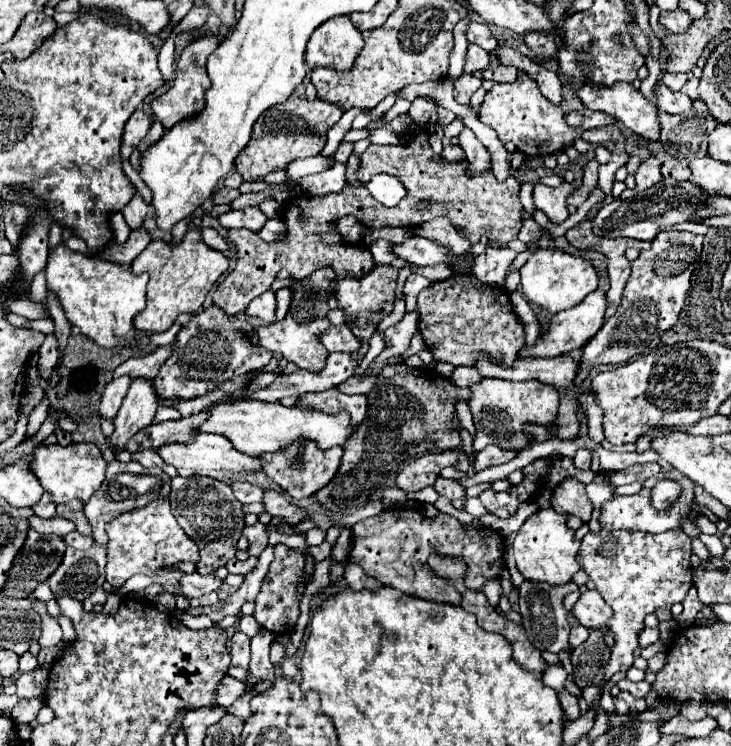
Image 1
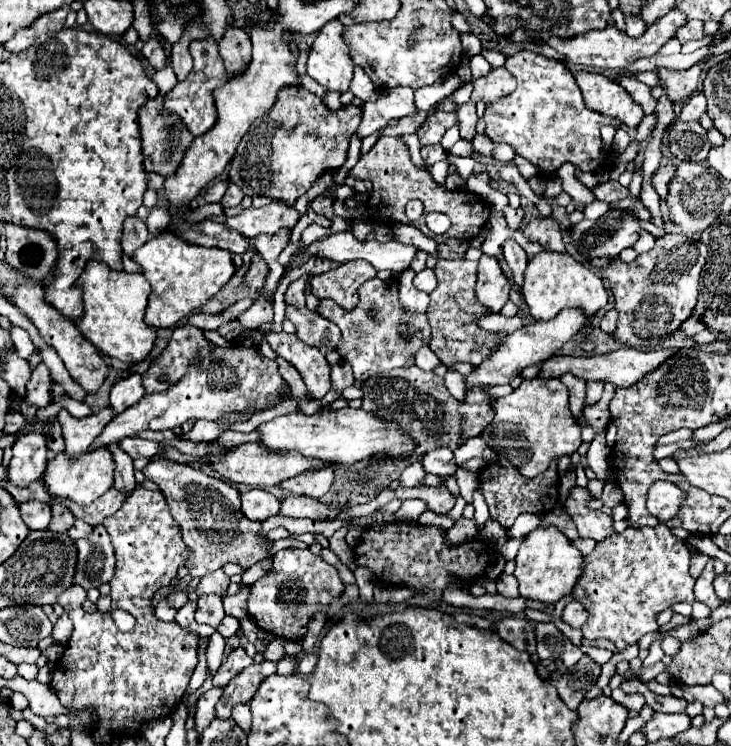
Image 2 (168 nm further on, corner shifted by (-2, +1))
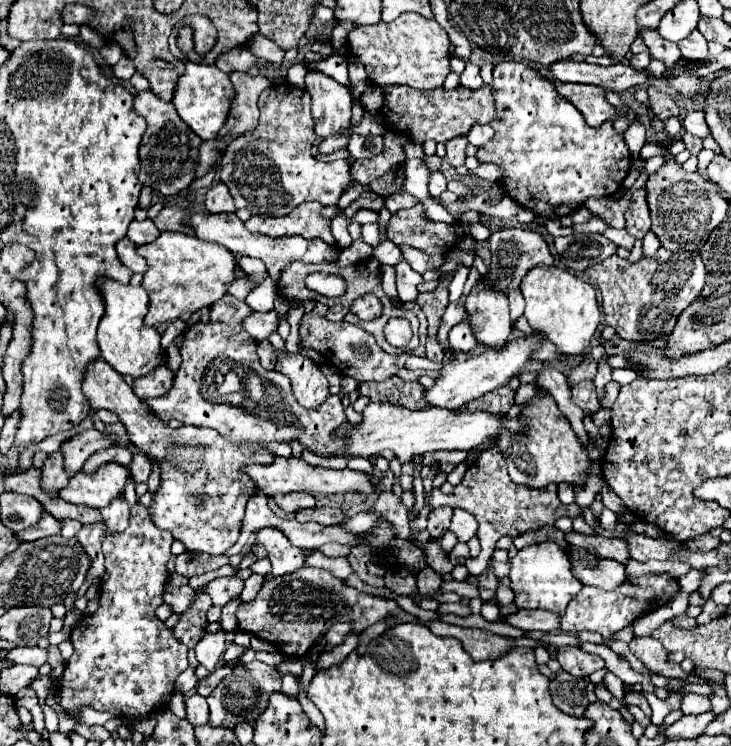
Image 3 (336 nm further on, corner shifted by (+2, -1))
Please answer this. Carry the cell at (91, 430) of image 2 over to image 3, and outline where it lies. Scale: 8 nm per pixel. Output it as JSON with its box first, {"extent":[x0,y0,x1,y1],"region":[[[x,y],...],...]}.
{"extent":[42,453,68,497],"region":[[[58,453],[48,455],[46,463],[42,465],[42,489],[48,491],[52,497],[60,493],[60,489],[66,487],[68,475],[62,471],[62,459],[58,459]]]}

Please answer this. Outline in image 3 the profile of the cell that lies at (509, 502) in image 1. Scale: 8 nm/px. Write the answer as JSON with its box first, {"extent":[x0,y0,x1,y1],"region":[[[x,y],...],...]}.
{"extent":[428,447,580,575],"region":[[[490,447],[482,453],[478,453],[474,463],[468,465],[462,483],[458,487],[454,487],[454,491],[450,495],[444,495],[440,489],[432,489],[428,509],[432,511],[438,505],[450,505],[454,509],[464,509],[464,511],[472,513],[478,521],[478,539],[482,545],[482,553],[476,559],[466,561],[466,569],[470,571],[470,575],[480,575],[488,567],[488,563],[492,559],[492,551],[500,537],[510,535],[512,539],[516,539],[518,535],[522,535],[526,531],[536,531],[540,527],[554,525],[554,521],[558,517],[576,519],[580,515],[580,507],[576,503],[574,505],[560,503],[558,487],[554,487],[554,485],[550,485],[546,489],[530,489],[530,487],[516,485],[506,471],[506,463],[504,463],[502,451],[498,447]]]}

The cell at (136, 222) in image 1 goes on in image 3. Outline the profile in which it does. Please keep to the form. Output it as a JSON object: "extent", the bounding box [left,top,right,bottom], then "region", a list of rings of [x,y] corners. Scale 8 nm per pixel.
{"extent":[116,237,146,275],"region":[[[126,237],[118,241],[116,251],[118,251],[118,259],[120,259],[132,273],[140,273],[140,275],[146,273],[146,261],[136,253],[134,243],[130,243]]]}

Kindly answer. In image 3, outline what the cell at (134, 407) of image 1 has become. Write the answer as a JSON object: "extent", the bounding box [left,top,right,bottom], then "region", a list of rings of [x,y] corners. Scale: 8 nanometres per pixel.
{"extent":[100,499,130,533],"region":[[[114,499],[114,503],[110,503],[110,507],[104,507],[100,513],[108,533],[122,533],[128,527],[130,509],[126,499]]]}

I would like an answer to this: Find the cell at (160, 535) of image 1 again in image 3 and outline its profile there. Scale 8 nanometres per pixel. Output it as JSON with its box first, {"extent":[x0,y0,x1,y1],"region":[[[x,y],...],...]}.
{"extent":[60,503,188,719],"region":[[[136,503],[130,509],[130,527],[122,535],[104,535],[102,553],[104,553],[104,575],[100,579],[100,607],[94,615],[82,617],[72,631],[74,655],[66,663],[62,681],[60,681],[60,705],[70,711],[77,719],[76,711],[84,705],[96,711],[110,711],[114,715],[125,718],[144,718],[150,711],[154,713],[160,705],[170,701],[174,693],[176,677],[188,667],[186,655],[188,649],[174,639],[172,629],[164,625],[164,621],[156,619],[154,611],[162,603],[164,585],[168,581],[166,561],[170,559],[172,535],[168,531],[158,529],[146,507]]]}

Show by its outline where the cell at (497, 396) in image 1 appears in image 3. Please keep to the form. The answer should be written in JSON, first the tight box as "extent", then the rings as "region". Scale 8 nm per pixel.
{"extent":[496,385,590,489],"region":[[[520,385],[516,391],[516,403],[526,403],[520,419],[526,423],[524,435],[502,435],[496,443],[508,465],[508,473],[514,483],[528,485],[532,489],[548,487],[550,483],[568,483],[572,489],[584,487],[588,477],[590,459],[584,445],[578,441],[568,419],[556,407],[552,395],[536,397],[536,385]]]}

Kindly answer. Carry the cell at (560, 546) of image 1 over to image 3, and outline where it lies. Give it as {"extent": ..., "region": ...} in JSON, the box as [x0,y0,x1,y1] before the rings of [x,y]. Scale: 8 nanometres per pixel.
{"extent":[510,543,582,615],"region":[[[556,543],[524,547],[518,551],[518,555],[512,559],[510,565],[512,565],[510,581],[516,597],[514,603],[518,609],[546,609],[564,615],[568,603],[582,589],[582,583],[572,575],[572,565],[568,555]]]}

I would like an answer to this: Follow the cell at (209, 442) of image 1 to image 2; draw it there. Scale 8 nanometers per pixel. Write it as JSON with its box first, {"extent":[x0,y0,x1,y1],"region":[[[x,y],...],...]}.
{"extent":[208,443,320,487],"region":[[[242,443],[238,447],[228,449],[226,453],[222,453],[222,457],[210,455],[210,463],[208,465],[222,479],[232,481],[232,483],[240,483],[240,485],[250,485],[250,487],[272,487],[272,485],[278,485],[284,479],[296,477],[302,471],[320,467],[318,461],[306,459],[300,453],[280,453],[278,457],[270,457],[270,453],[266,453],[266,449],[262,449],[258,443]]]}

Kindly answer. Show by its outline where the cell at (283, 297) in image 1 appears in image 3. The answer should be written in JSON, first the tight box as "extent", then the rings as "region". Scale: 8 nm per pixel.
{"extent":[340,237,374,267],"region":[[[360,237],[360,239],[352,241],[352,247],[340,251],[340,265],[342,265],[342,267],[348,267],[350,263],[356,263],[356,261],[360,261],[360,259],[364,259],[364,257],[370,257],[372,251],[374,251],[374,249],[372,249],[368,243],[364,243],[364,239]]]}

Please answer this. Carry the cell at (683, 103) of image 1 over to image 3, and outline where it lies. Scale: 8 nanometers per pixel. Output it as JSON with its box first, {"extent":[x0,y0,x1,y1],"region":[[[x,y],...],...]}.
{"extent":[682,111,710,139],"region":[[[692,111],[692,113],[688,113],[688,117],[684,119],[682,125],[684,125],[684,129],[686,129],[688,133],[692,133],[692,135],[696,135],[696,137],[700,137],[700,139],[704,139],[704,137],[710,135],[702,111]]]}

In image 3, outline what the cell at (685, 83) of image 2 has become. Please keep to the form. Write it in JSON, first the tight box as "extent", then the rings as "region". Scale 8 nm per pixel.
{"extent":[648,87,680,121],"region":[[[648,87],[648,103],[650,103],[652,113],[654,113],[660,121],[666,121],[668,117],[678,117],[678,115],[680,115],[676,103],[672,101],[672,97],[670,97],[668,93],[658,91],[656,87]]]}

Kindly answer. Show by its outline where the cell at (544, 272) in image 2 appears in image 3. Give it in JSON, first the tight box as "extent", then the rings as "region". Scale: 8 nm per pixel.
{"extent":[520,265,602,355],"region":[[[538,265],[526,273],[520,283],[520,291],[526,301],[524,317],[536,333],[552,341],[556,345],[556,351],[562,355],[586,353],[602,319],[602,311],[596,301],[596,291],[590,283],[578,279],[566,269]]]}

